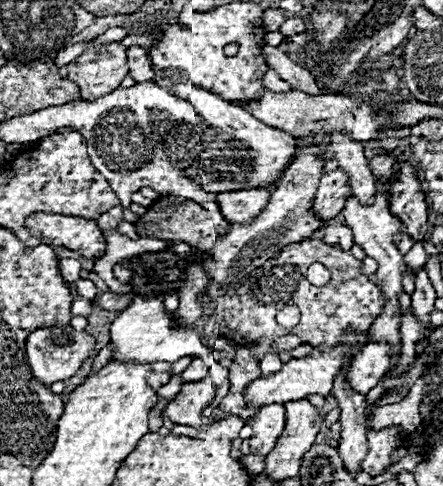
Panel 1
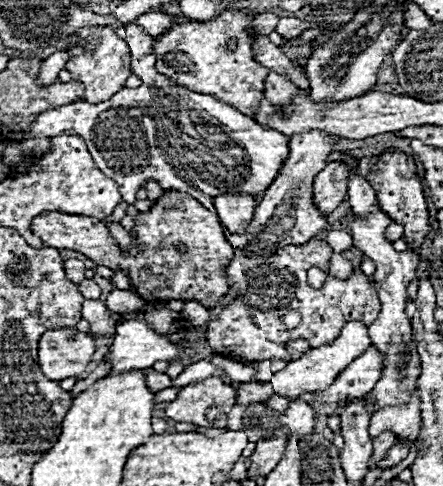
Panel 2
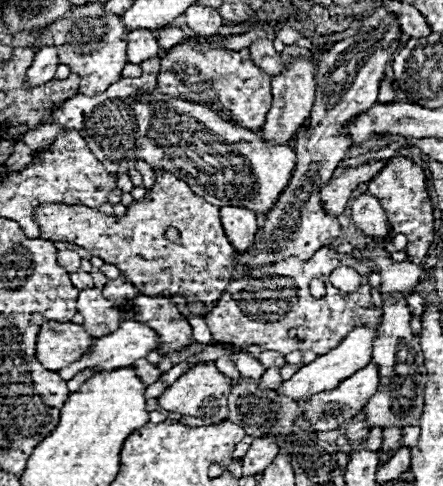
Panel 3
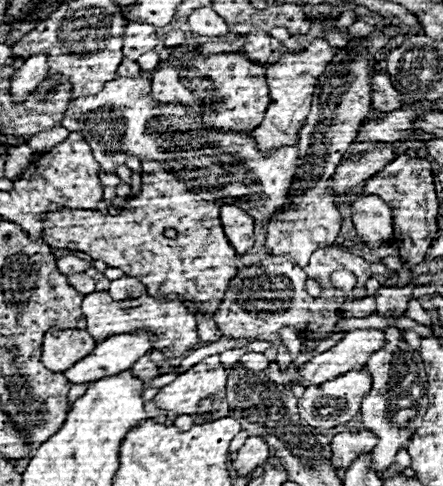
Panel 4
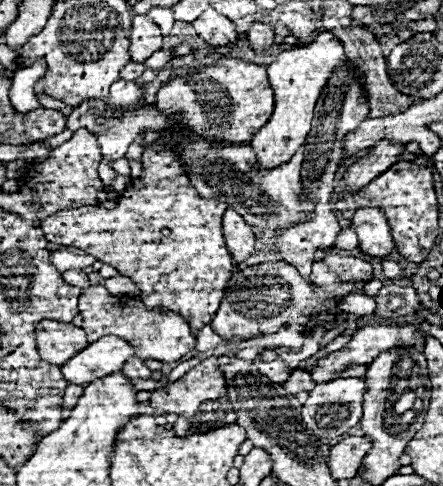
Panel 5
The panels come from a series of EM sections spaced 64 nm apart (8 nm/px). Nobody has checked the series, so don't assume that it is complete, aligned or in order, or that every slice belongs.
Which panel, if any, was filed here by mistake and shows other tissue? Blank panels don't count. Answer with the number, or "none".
none

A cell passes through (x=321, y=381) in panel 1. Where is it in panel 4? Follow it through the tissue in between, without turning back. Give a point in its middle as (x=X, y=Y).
(x=351, y=355)

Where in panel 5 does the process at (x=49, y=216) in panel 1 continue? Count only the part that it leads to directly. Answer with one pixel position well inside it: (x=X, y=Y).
(x=186, y=272)

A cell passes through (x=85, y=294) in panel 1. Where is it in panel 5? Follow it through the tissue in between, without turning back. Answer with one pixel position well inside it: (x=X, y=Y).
(x=73, y=277)

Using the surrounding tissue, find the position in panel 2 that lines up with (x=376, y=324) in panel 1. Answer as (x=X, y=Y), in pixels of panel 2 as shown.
(x=378, y=324)

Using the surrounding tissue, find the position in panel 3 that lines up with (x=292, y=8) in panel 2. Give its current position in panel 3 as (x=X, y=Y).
(x=295, y=17)

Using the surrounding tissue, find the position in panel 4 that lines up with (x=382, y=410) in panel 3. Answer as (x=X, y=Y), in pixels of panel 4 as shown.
(x=382, y=409)

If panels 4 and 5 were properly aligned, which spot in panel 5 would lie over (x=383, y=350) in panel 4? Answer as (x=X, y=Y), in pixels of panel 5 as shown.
(x=386, y=348)

